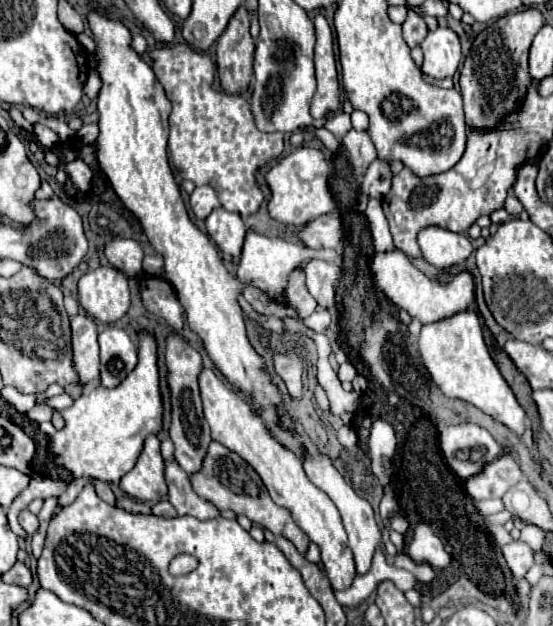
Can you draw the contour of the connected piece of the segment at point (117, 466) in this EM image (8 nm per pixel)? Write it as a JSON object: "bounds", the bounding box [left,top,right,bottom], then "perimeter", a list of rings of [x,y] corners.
{"bounds":[50,331,164,483],"perimeter":[[[142,331],[138,337],[138,365],[116,385],[116,389],[94,387],[84,391],[70,409],[60,411],[66,427],[50,439],[56,463],[64,465],[74,477],[92,477],[106,483],[118,483],[138,461],[144,439],[162,431],[164,405],[160,399],[158,347],[156,339]]]}

